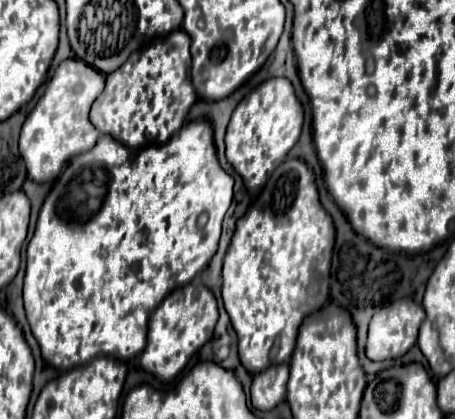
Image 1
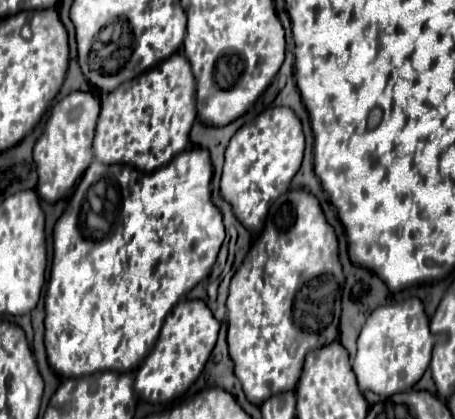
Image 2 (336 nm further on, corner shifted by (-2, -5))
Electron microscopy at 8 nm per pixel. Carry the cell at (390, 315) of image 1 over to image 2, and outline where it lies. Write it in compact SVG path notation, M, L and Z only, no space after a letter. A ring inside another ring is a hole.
M418 298L376 308L376 312L368 316L360 332L358 352L351 360L360 390L372 390L382 398L410 390L428 368L432 348L434 336L428 328L428 316L424 314L424 306Z

